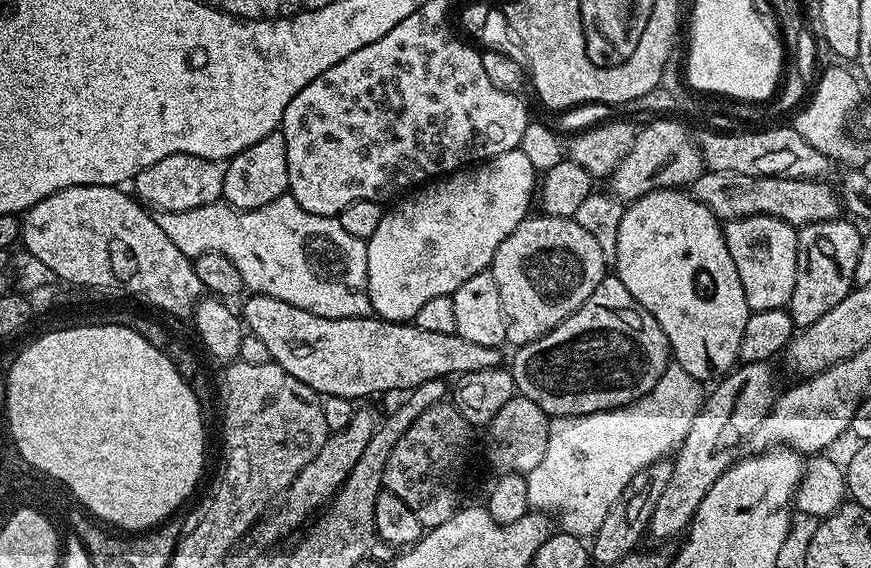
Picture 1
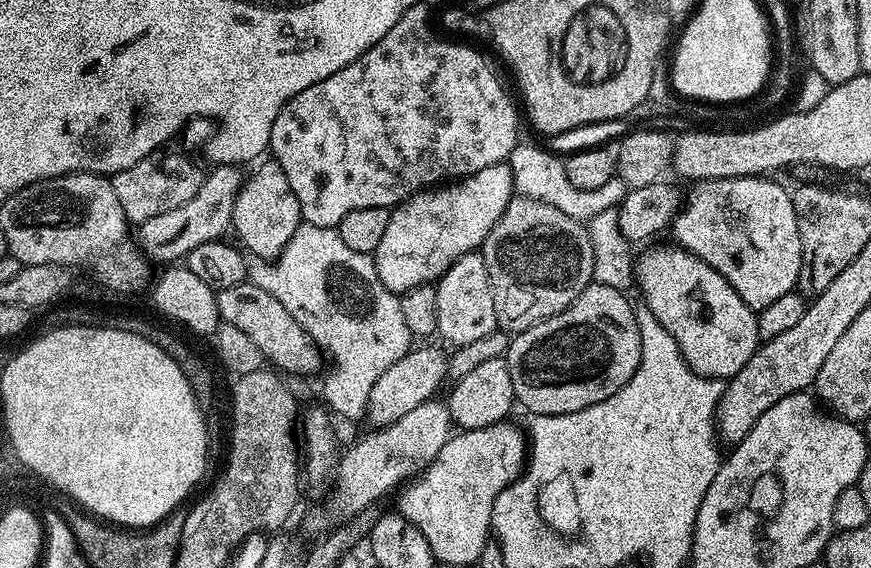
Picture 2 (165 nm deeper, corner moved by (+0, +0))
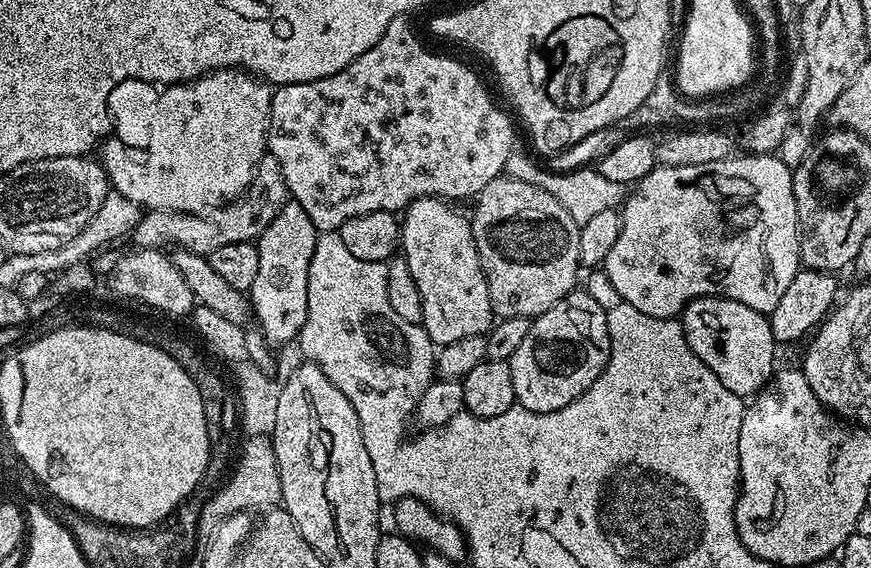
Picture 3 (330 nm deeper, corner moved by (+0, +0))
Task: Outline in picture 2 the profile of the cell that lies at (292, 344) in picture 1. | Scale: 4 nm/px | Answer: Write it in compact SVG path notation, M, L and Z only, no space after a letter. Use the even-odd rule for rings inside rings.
M245 282L219 289L216 301L221 321L246 333L257 344L258 350L262 350L265 361L273 369L294 376L314 377L322 361L320 347L313 342L310 334L306 334L306 330L302 330L302 326L298 326L298 322L294 322L294 318L290 318L286 306L282 306L274 294L262 290L257 284Z

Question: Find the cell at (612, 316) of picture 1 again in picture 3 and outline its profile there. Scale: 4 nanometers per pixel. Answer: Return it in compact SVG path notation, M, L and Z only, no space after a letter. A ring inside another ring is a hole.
M574 290L566 298L559 300L550 310L532 320L530 334L518 345L518 350L507 361L510 375L514 378L516 404L527 412L557 412L562 406L570 406L602 374L610 358L610 330L608 314L585 290Z

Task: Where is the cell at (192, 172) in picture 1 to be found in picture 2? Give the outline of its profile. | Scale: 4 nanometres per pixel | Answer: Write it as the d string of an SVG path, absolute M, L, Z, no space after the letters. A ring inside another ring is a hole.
M168 151L142 158L142 162L130 166L130 170L115 172L110 178L114 194L118 194L118 203L121 204L129 225L139 226L150 218L158 218L158 214L167 214L185 202L190 202L190 198L194 198L194 194L198 194L201 189L205 169L200 169L190 157L183 156L180 152Z

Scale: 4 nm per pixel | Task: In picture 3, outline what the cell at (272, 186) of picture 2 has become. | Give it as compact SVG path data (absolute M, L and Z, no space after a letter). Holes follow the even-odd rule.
M289 199L278 210L274 222L262 230L260 239L255 241L258 250L258 274L250 293L252 315L262 334L272 346L288 344L299 337L308 313L308 275L310 258L314 258L317 230L310 222L310 214Z

